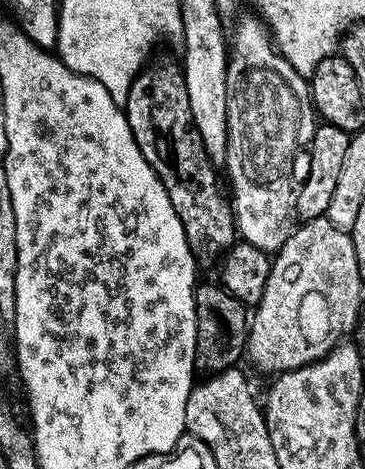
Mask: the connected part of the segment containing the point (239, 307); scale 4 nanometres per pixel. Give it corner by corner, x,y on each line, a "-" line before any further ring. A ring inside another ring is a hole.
219,282
213,284
197,283
194,293
196,303
196,367
205,373
221,372
237,367
248,346
248,325
250,312
246,305
234,294
224,289

